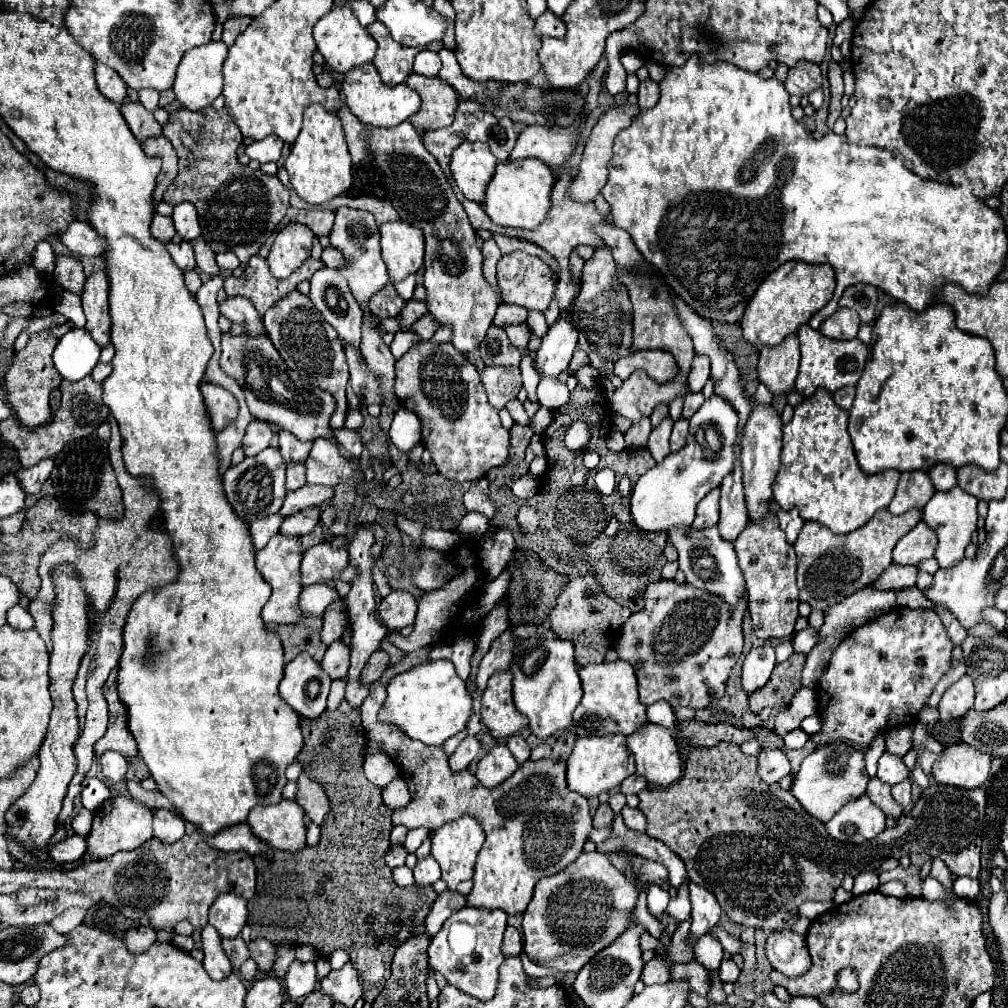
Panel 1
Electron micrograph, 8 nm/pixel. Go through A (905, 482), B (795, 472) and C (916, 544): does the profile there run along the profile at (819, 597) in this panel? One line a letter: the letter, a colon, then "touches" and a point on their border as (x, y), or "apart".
A: touches (904, 511)
B: touches (850, 531)
C: touches (901, 538)

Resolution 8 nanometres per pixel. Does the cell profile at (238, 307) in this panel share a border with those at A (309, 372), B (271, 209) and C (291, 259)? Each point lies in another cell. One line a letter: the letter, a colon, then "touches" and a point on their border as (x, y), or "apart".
A: touches (263, 325)
B: apart
C: apart

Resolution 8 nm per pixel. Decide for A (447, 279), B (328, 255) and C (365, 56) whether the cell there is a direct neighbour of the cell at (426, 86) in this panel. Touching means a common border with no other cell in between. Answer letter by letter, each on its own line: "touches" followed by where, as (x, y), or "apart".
A: touches (414, 127)
B: apart
C: apart

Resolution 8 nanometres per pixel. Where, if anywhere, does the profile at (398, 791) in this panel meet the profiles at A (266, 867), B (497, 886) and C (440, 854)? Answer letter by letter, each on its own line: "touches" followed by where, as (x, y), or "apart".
A: touches (383, 801)
B: touches (408, 792)
C: apart

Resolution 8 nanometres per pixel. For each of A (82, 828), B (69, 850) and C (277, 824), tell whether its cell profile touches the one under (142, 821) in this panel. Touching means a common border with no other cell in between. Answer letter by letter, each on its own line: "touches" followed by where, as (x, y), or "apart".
A: touches (91, 824)
B: touches (86, 844)
C: apart

